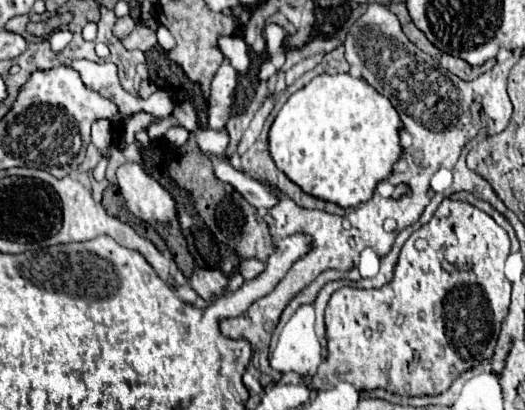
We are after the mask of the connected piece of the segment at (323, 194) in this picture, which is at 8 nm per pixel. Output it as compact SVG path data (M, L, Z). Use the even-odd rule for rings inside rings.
M348 73L316 75L306 87L290 95L268 133L270 157L274 159L278 169L282 169L286 177L290 177L306 193L324 201L332 201L340 207L356 207L358 203L368 201L374 193L374 187L392 173L392 165L402 155L398 143L402 121L398 117L398 111L384 95L366 89L368 83L364 79L356 79Z

